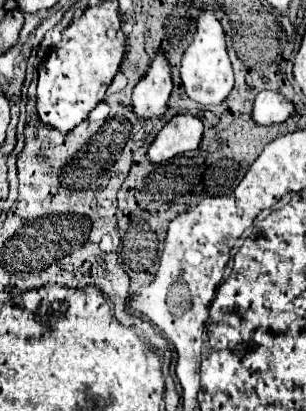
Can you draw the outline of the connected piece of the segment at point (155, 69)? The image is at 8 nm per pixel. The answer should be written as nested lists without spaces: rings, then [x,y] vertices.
[[[158,50],[158,56],[152,58],[148,74],[132,90],[132,112],[142,120],[162,118],[168,110],[170,92],[170,66],[166,64],[164,52]]]

